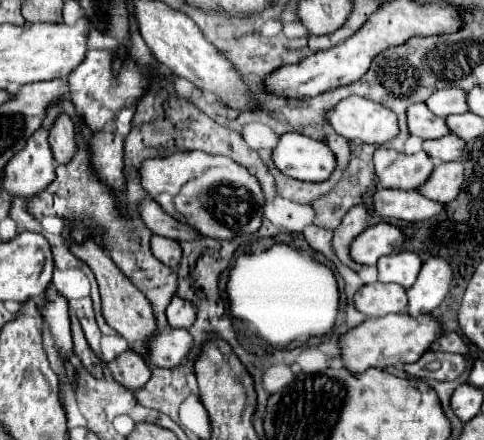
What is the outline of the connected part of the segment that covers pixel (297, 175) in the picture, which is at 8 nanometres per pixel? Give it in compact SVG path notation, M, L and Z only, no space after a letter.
M285 133L273 151L275 165L299 181L327 181L335 171L335 153L317 139Z

